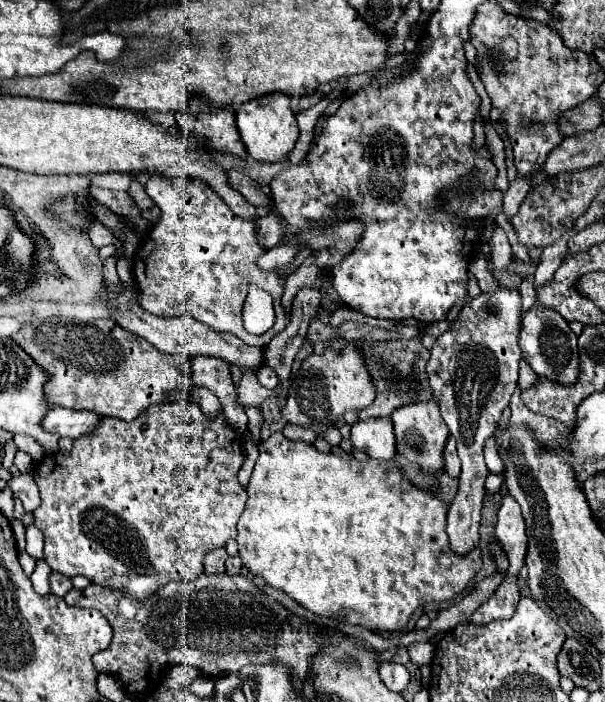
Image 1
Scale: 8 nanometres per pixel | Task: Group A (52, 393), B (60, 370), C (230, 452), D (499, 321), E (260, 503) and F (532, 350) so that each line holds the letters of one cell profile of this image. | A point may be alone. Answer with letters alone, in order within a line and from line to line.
A B
C
D
E
F

